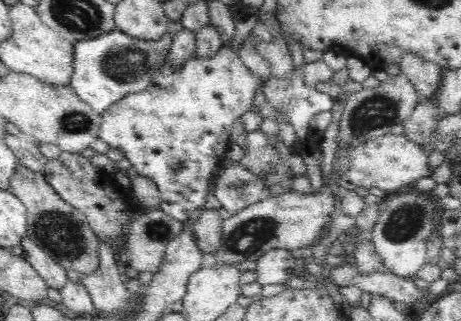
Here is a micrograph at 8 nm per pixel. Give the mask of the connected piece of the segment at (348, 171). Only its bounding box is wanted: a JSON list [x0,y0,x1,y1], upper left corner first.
[334,134,433,193]

